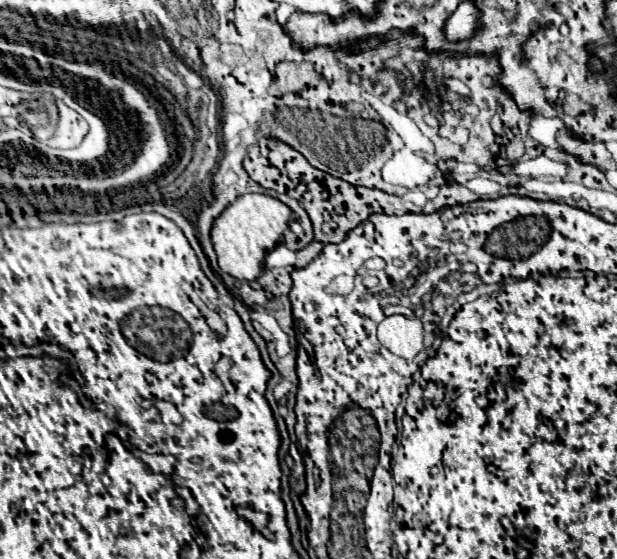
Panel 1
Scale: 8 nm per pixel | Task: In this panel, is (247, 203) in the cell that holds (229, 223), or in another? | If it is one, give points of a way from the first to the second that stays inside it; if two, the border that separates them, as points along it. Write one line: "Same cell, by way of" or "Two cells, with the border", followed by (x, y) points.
Same cell, by way of (236, 213)

